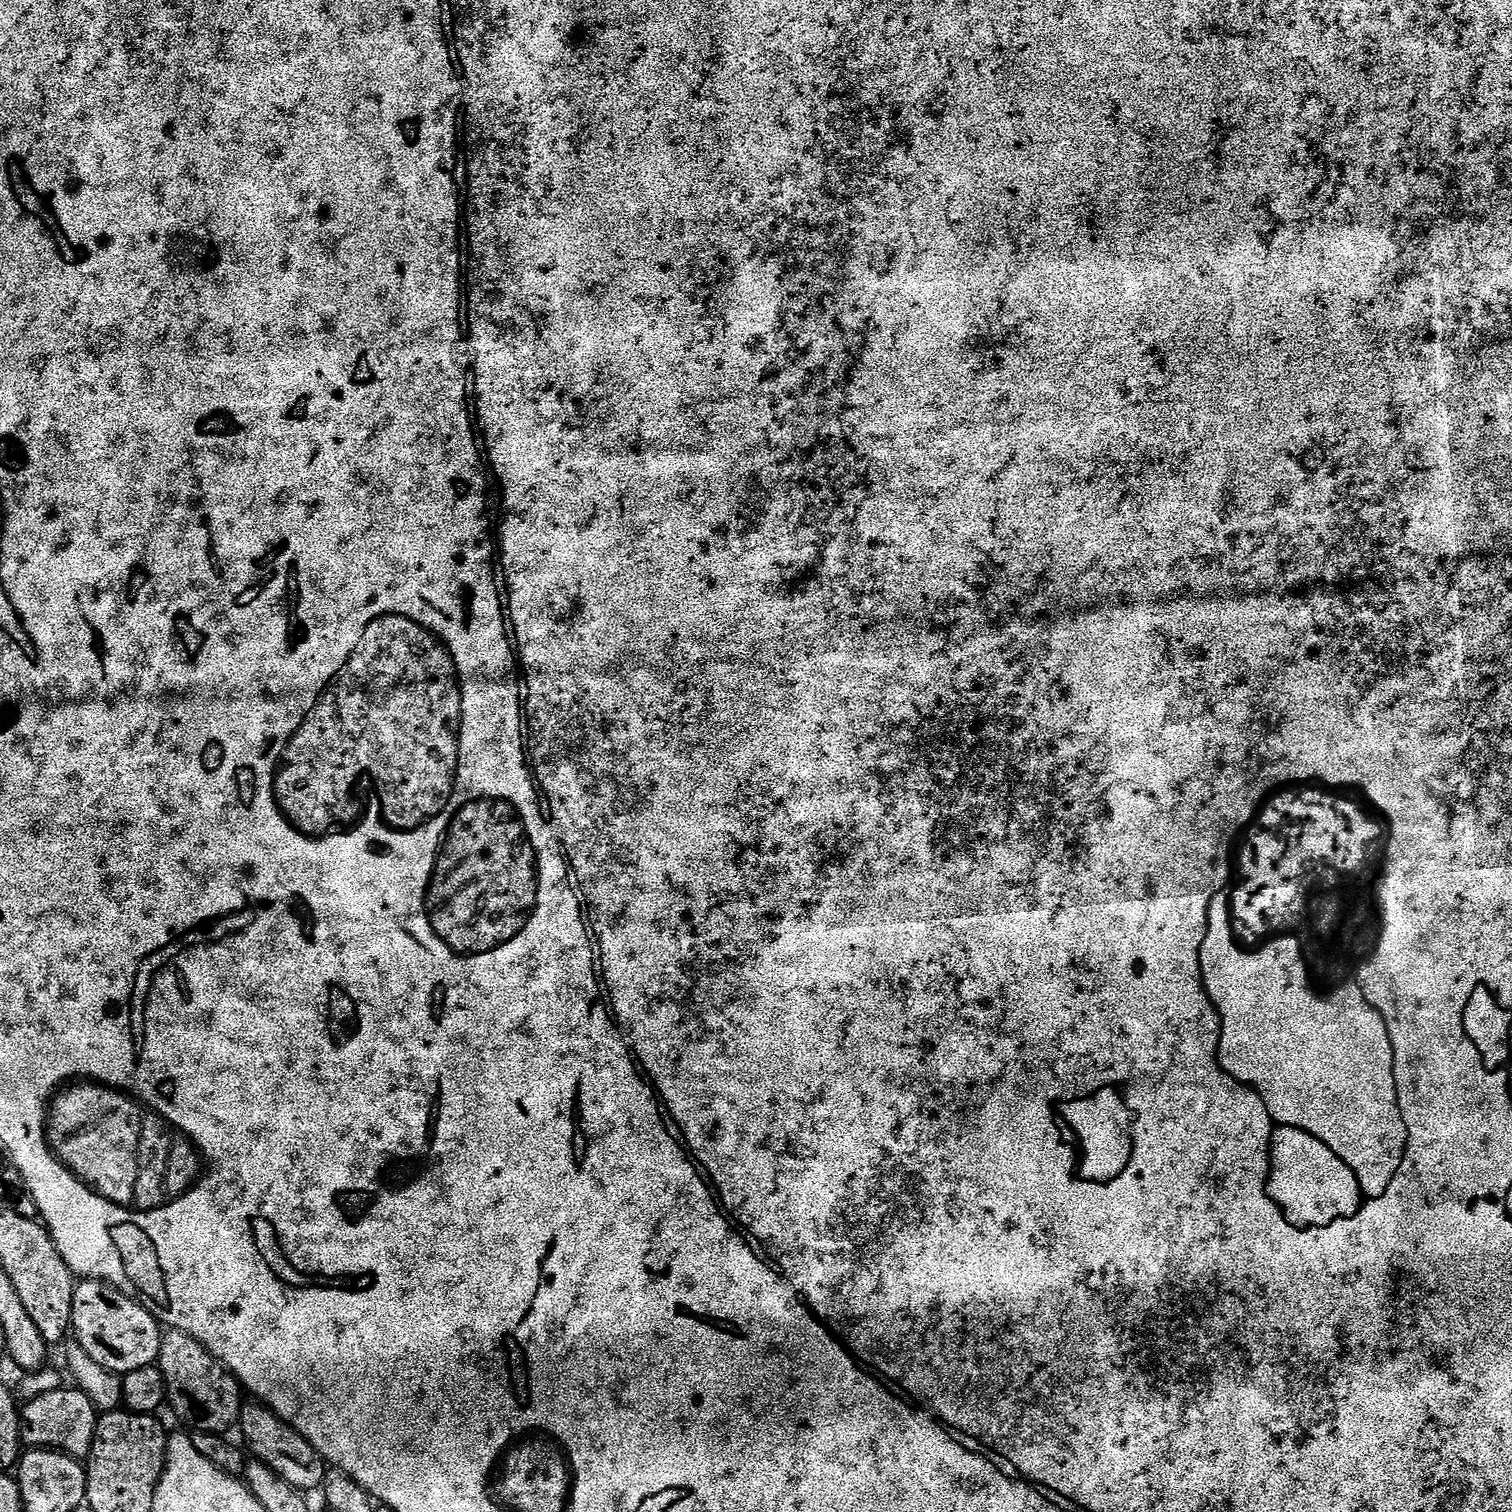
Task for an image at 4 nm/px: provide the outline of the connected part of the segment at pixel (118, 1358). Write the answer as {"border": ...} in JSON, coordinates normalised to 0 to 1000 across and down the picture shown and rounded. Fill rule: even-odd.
{"border":[[[54,846],[49,853],[47,883],[53,892],[71,907],[81,909],[100,905],[105,900],[107,877],[92,860],[84,857],[69,847]]]}

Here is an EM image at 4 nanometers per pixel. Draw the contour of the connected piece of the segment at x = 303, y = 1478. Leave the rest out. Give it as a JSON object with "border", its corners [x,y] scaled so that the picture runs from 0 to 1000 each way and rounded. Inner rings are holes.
{"border":[[[164,927],[161,929],[159,938],[157,940],[157,947],[161,949],[164,954],[163,960],[170,966],[173,966],[187,980],[189,980],[192,984],[199,988],[204,988],[212,983],[216,976],[214,965],[188,939],[185,939],[180,932],[171,927]],[[167,928],[167,929],[164,929]]]}

